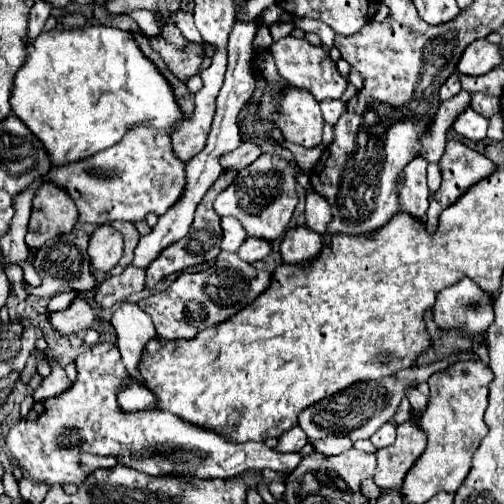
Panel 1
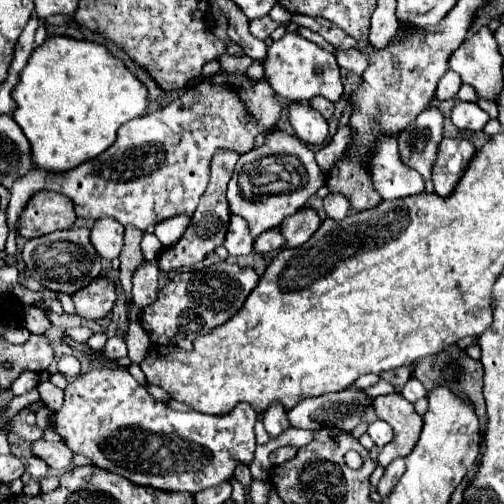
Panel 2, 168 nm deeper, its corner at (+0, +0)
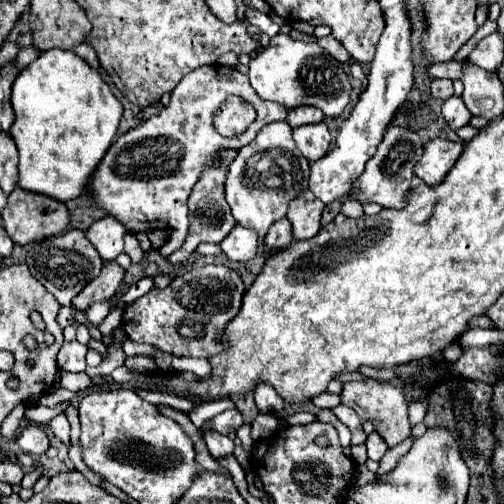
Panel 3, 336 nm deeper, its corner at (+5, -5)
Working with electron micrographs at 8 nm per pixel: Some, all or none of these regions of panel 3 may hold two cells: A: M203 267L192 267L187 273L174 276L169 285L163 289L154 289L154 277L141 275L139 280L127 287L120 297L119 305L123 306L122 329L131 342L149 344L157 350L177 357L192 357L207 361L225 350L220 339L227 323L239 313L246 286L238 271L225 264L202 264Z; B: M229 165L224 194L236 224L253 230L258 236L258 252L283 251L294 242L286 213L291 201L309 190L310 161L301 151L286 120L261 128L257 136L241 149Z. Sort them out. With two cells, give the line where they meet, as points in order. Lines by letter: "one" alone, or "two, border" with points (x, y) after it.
A: two, border (153, 288), (138, 297), (123, 307)
B: two, border (285, 218), (282, 217), (277, 220), (266, 231), (263, 237), (265, 250)

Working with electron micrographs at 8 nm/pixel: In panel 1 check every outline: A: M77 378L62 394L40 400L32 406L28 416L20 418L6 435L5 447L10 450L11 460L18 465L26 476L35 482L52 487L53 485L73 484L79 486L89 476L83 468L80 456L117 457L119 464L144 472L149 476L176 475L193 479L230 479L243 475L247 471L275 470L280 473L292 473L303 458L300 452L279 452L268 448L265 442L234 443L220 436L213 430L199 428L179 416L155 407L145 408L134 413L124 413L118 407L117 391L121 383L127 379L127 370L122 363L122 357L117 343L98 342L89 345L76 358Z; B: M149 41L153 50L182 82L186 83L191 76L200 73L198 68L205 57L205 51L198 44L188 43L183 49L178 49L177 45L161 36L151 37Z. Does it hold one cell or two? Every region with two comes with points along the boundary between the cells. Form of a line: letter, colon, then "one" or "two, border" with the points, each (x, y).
A: one
B: one

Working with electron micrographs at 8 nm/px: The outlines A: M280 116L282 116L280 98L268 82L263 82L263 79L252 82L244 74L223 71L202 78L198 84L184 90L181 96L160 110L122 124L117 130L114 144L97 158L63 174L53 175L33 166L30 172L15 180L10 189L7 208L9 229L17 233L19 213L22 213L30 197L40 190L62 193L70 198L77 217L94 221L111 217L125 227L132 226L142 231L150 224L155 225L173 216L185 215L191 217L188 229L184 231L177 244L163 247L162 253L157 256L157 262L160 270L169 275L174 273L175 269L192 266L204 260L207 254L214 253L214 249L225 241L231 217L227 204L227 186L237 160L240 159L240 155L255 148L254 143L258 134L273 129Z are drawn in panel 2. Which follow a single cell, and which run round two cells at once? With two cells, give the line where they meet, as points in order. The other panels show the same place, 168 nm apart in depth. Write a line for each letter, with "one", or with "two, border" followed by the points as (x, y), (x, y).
A: two, border (241, 154), (233, 150), (218, 150), (213, 155), (209, 161), (207, 186), (191, 216)

